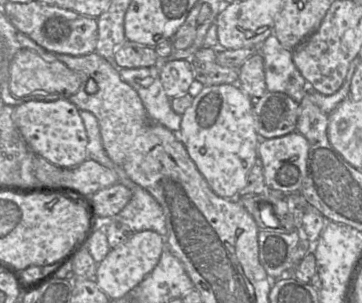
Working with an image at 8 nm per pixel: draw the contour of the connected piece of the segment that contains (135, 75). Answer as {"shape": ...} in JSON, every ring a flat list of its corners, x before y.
{"shape":[[157,65,140,68,118,68,123,81,139,95,148,116,174,133,179,133,181,115,173,111,166,95]]}

